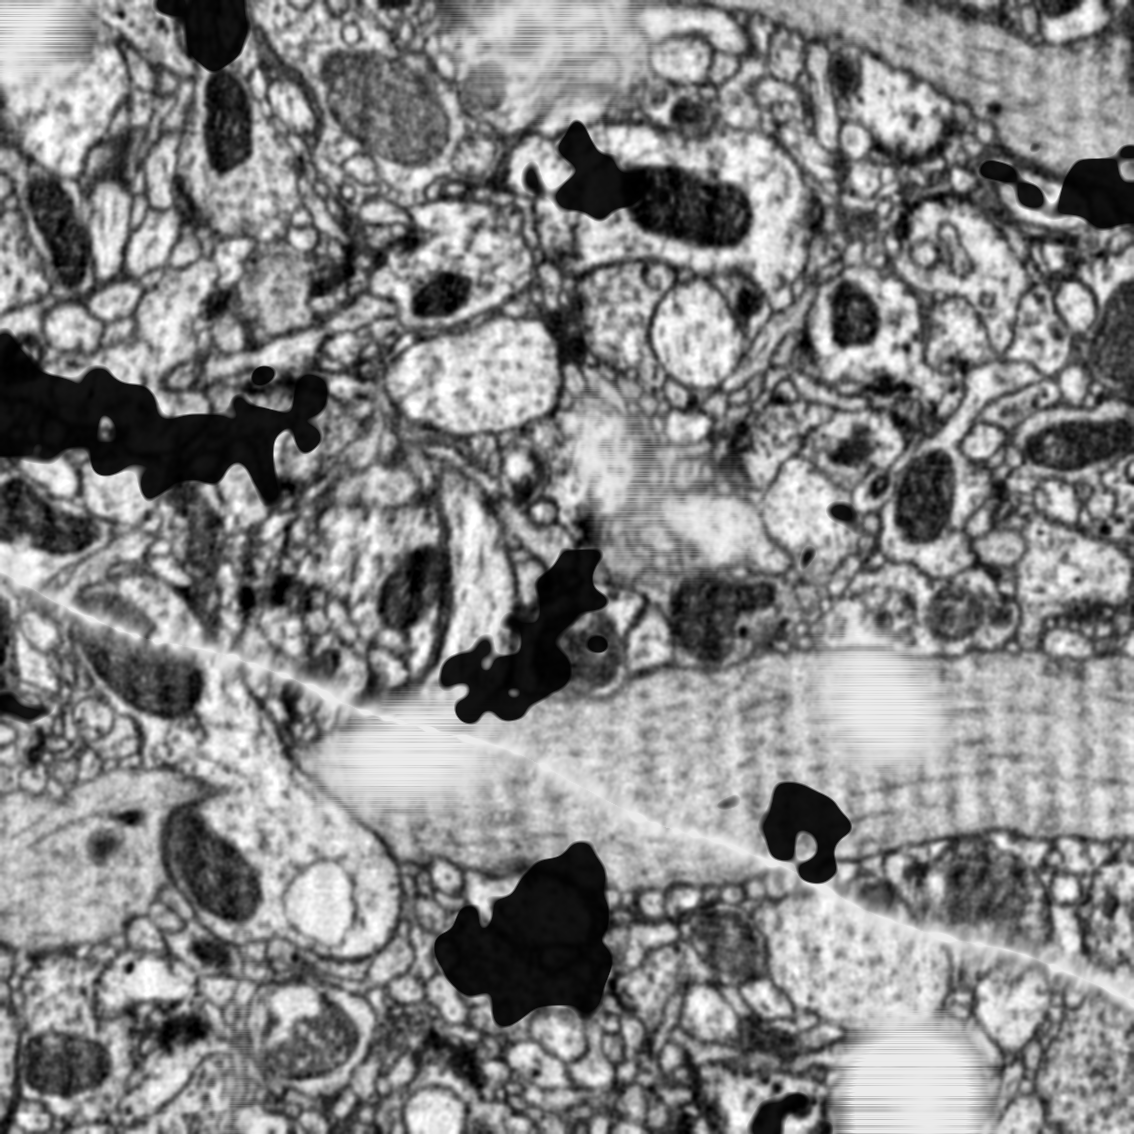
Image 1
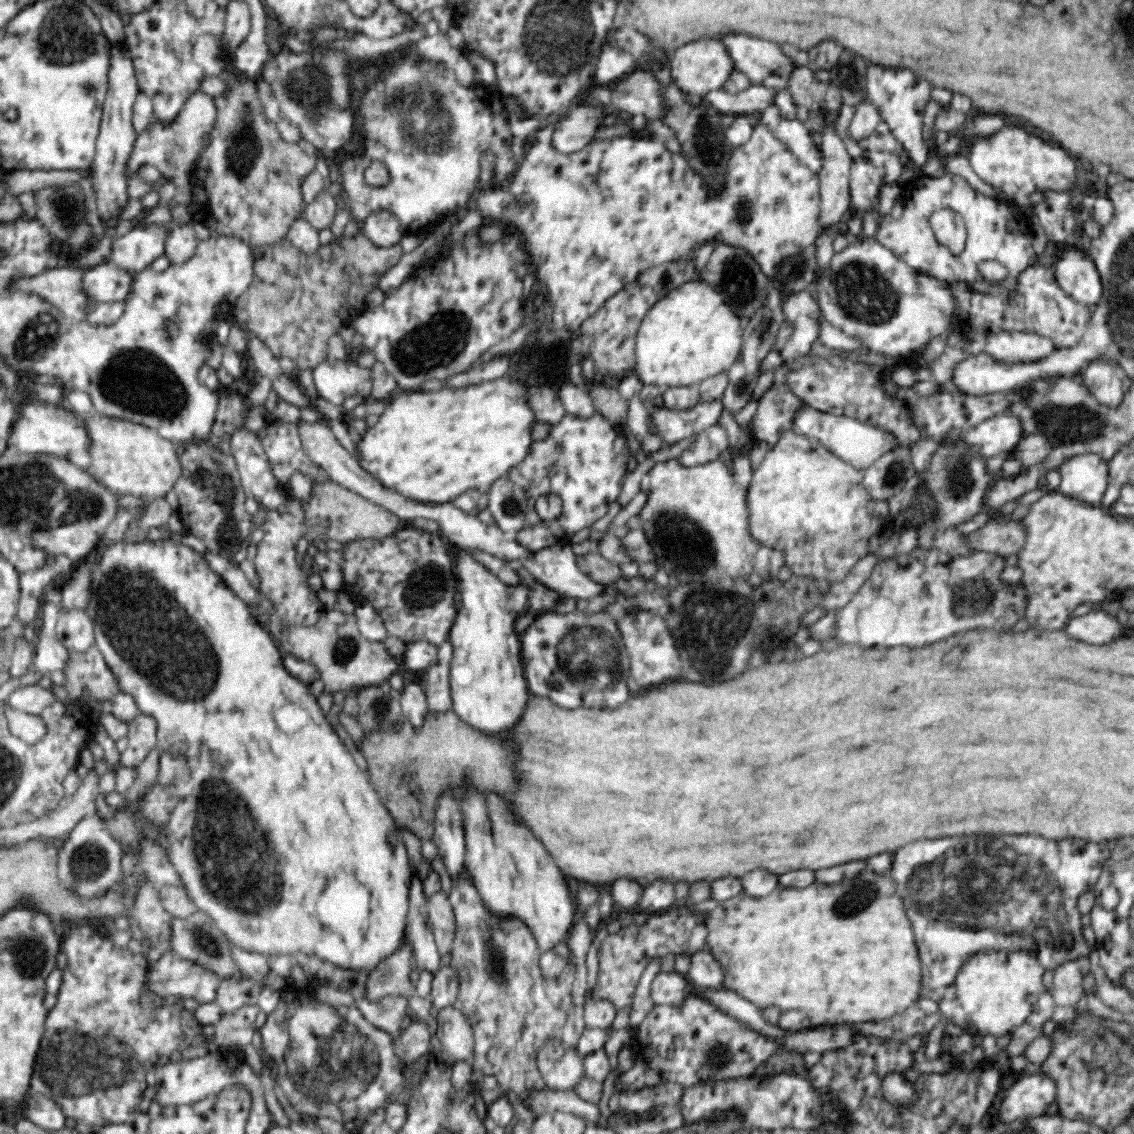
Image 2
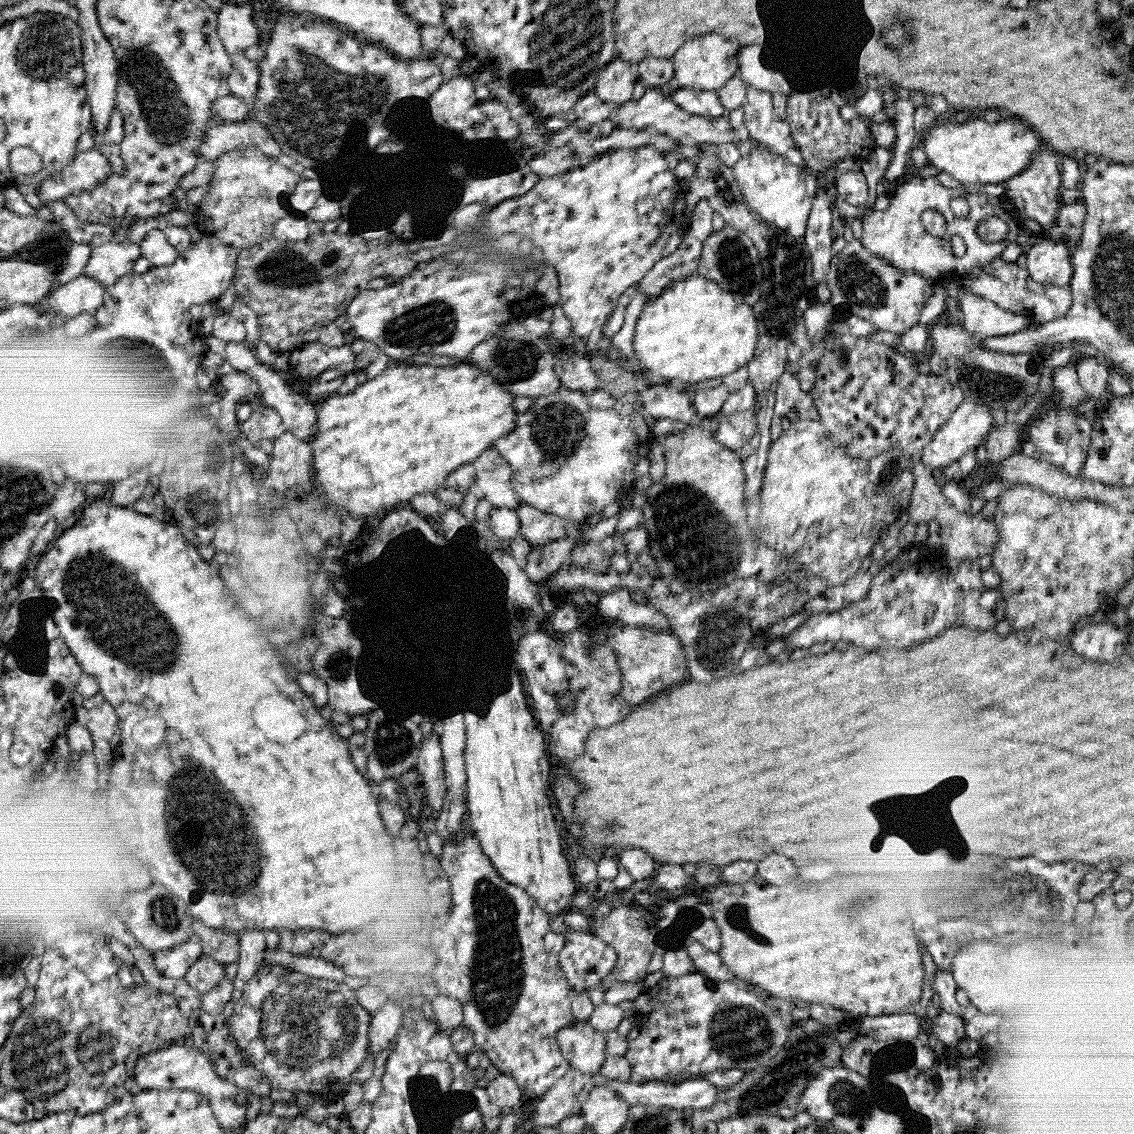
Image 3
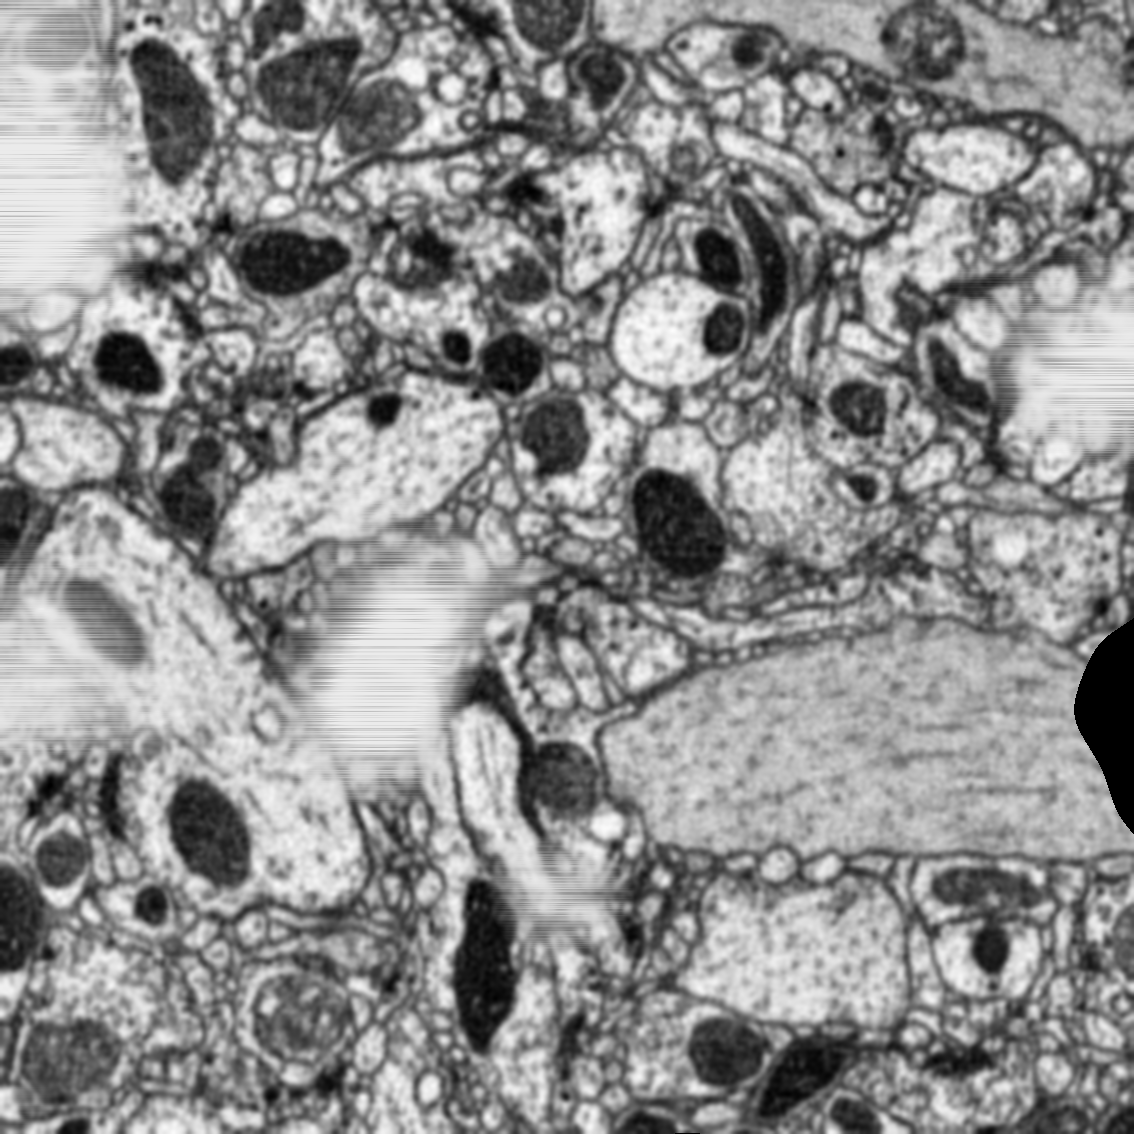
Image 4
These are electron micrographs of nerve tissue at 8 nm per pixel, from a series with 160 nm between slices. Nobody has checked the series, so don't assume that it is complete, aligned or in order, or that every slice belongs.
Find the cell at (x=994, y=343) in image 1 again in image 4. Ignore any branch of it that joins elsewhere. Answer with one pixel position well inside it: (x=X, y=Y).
(x=928, y=255)

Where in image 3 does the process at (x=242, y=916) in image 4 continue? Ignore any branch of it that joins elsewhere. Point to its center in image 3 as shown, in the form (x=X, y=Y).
(x=253, y=952)

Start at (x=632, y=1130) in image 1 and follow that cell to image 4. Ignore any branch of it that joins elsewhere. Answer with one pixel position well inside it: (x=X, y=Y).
(x=590, y=1124)

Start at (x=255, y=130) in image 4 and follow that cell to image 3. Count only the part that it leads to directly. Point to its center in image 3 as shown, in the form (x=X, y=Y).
(x=252, y=136)

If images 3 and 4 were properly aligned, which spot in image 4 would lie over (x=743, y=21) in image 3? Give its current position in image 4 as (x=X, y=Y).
(x=748, y=24)

